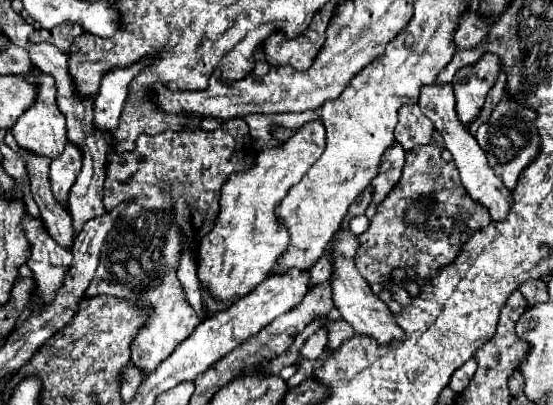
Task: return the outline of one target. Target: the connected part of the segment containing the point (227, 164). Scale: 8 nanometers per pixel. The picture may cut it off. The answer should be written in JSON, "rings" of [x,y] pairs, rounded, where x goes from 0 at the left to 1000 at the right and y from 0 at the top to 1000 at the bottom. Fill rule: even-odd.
{"rings":[[[412,294],[391,323],[304,319],[286,333],[257,328],[242,373],[213,378],[206,363],[199,368],[192,462],[210,462],[228,477],[228,491],[242,496],[221,521],[206,570],[192,585],[181,654],[156,728],[170,733],[192,723],[235,743],[264,738],[264,748],[278,748],[271,798],[257,807],[257,822],[250,822],[235,857],[239,899],[253,911],[257,931],[271,926],[304,886],[318,852],[362,798],[354,768],[336,748],[318,684],[322,620],[329,615],[325,565],[336,575],[344,615],[354,630],[362,580],[380,575],[391,546],[401,452],[423,422],[452,412],[456,393],[459,363],[441,294]],[[210,694],[239,694],[239,716]]]}

